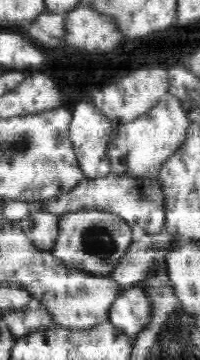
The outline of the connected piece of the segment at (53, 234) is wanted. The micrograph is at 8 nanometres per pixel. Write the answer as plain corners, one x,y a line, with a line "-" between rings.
38,210
20,219
18,227
38,250
51,252
56,247
61,233
61,215
50,214
48,210

